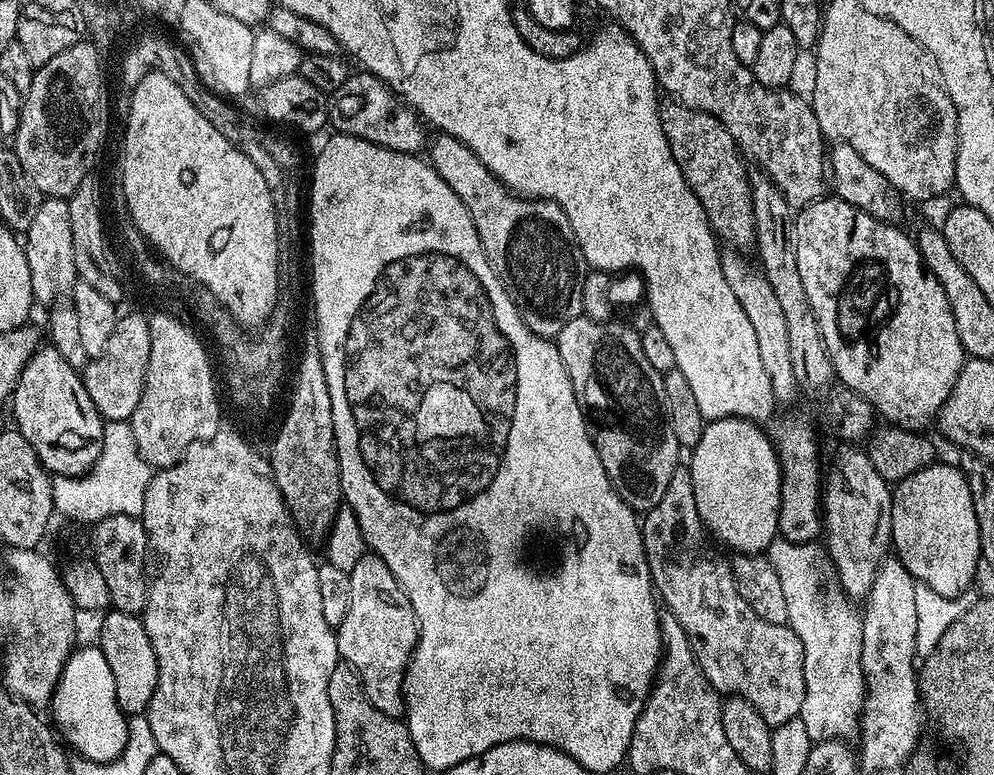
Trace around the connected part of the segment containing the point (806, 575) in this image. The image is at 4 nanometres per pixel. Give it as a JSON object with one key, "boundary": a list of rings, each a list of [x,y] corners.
{"boundary":[[[783,538],[770,542],[766,549],[769,562],[774,566],[778,579],[782,581],[782,591],[786,598],[788,627],[798,634],[804,651],[804,681],[806,694],[802,702],[799,719],[806,726],[813,742],[821,740],[847,741],[848,736],[855,737],[860,731],[860,717],[864,706],[866,689],[864,687],[864,670],[862,662],[862,612],[855,608],[847,592],[835,583],[828,584],[828,575],[833,575],[832,561],[828,559],[825,549],[819,543],[809,542],[795,544]]]}

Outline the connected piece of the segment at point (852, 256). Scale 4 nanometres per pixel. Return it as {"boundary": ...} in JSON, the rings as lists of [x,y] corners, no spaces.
{"boundary":[[[821,198],[814,200],[804,208],[799,209],[794,216],[794,235],[796,238],[796,253],[798,254],[798,275],[802,278],[802,287],[806,289],[806,298],[810,298],[810,306],[814,310],[814,318],[818,318],[818,326],[822,330],[822,338],[826,342],[828,356],[832,360],[832,370],[837,381],[840,380],[849,388],[849,393],[856,393],[872,404],[873,409],[882,417],[885,416],[889,425],[896,425],[908,432],[923,433],[928,423],[935,421],[940,415],[940,409],[947,402],[948,396],[954,390],[955,380],[959,376],[966,361],[966,353],[958,338],[958,326],[954,326],[954,314],[950,310],[950,302],[946,302],[946,294],[942,286],[938,286],[938,278],[930,274],[920,257],[920,249],[910,235],[907,236],[892,222],[875,220],[860,208],[855,208],[850,202],[839,198]]]}

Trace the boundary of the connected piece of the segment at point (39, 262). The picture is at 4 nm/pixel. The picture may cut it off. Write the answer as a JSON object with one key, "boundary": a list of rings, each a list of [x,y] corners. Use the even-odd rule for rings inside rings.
{"boundary":[[[59,196],[41,199],[38,214],[34,214],[34,222],[30,222],[23,245],[26,262],[30,266],[33,301],[37,305],[51,306],[57,300],[67,297],[76,287],[78,279],[74,266],[74,234],[70,234],[70,206],[67,199]]]}

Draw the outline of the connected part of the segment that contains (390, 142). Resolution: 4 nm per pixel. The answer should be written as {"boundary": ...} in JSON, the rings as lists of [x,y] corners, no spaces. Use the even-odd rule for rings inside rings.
{"boundary":[[[363,70],[357,73],[357,76],[356,73],[349,75],[348,80],[328,96],[328,124],[336,127],[333,129],[337,133],[346,136],[357,136],[390,150],[419,153],[424,144],[425,128],[421,117],[377,76]]]}

